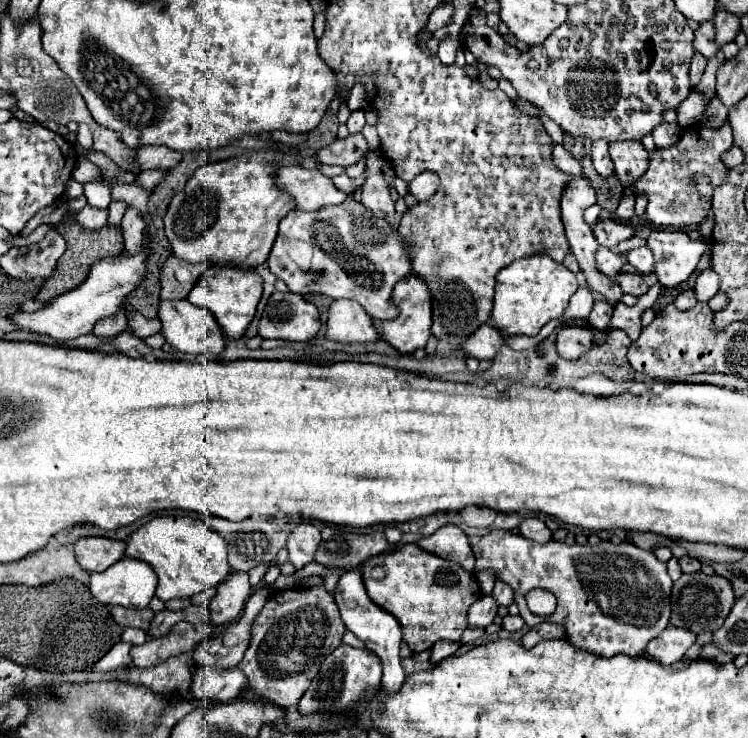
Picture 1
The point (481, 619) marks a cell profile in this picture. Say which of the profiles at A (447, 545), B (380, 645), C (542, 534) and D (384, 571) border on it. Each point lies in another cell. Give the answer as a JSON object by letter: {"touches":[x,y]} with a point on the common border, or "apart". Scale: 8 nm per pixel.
{"A":"apart","B":"apart","C":"apart","D":{"touches":[468,610]}}

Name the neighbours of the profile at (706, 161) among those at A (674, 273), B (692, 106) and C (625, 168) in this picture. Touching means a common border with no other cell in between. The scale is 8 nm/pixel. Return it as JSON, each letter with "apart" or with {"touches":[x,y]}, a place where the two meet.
{"A":{"touches":[668,228]},"B":{"touches":[692,124]},"C":{"touches":[643,173]}}

